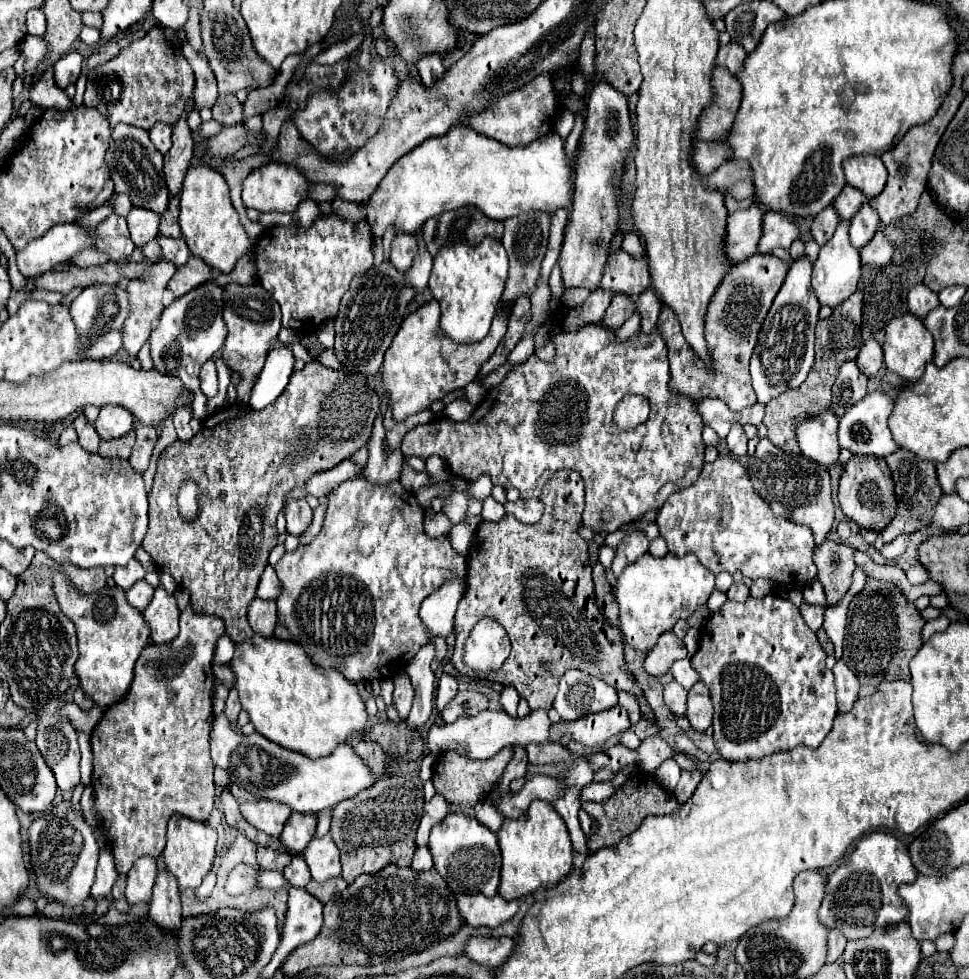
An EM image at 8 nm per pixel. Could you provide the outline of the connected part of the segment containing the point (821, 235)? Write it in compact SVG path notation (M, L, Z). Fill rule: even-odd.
M833 206L825 208L823 212L819 212L819 214L813 218L813 222L811 222L813 240L815 240L819 246L823 246L823 244L833 236L839 220L841 220L841 218L839 218L839 214L837 214L837 210L835 210Z

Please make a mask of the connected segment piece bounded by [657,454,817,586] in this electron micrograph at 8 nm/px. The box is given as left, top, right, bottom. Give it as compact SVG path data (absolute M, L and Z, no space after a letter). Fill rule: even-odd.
M727 454L719 456L713 464L705 464L699 480L693 486L673 492L667 498L665 506L661 508L657 516L657 526L669 546L669 552L677 552L679 556L683 556L685 552L691 552L713 574L741 572L747 578L749 576L767 578L785 586L807 584L817 578L817 566L813 562L815 542L809 528L805 528L803 524L793 524L791 520L785 520L783 516L775 516L769 504L753 490L747 470L739 464L737 458L727 456Z

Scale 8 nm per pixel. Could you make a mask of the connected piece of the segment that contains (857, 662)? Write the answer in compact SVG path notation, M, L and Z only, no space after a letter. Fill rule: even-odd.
M869 578L865 590L853 598L849 604L845 640L843 640L843 660L849 664L853 674L861 684L879 686L887 680L911 680L909 660L921 648L921 628L925 620L919 610L909 602L895 584L881 584Z

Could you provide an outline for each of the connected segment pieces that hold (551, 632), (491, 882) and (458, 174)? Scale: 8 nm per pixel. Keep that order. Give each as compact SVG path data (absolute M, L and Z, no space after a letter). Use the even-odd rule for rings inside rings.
M559 470L553 474L549 484L545 484L541 502L545 504L545 516L537 524L523 524L513 516L505 516L501 522L481 522L475 534L471 552L469 552L469 570L467 570L467 590L459 602L457 616L455 616L455 630L457 642L451 662L455 668L465 676L485 678L491 682L513 684L519 690L519 696L527 700L531 710L543 708L551 710L553 698L557 694L559 678L569 668L585 670L607 684L613 684L617 690L633 692L637 698L641 694L639 686L633 682L633 674L625 662L625 646L619 628L611 626L599 612L595 598L593 598L593 578L591 578L591 564L587 542L579 536L577 528L581 524L581 512L585 506L585 486L577 472L573 470ZM481 618L497 620L511 638L511 656L497 672L479 672L471 670L463 664L463 644L469 638L473 626Z
M451 812L441 824L433 826L427 846L433 856L435 870L443 876L443 880L453 888L455 894L497 894L501 872L499 844L497 836L479 820L467 818L459 812Z
M453 126L447 134L425 140L425 144L419 144L417 148L407 152L389 168L389 172L385 174L385 178L379 182L377 190L365 204L367 222L373 230L373 236L381 238L387 226L391 224L401 232L415 234L429 218L447 210L457 210L461 206L477 206L487 218L501 220L501 222L529 210L547 212L547 214L555 214L561 208L571 210L573 168L575 168L575 160L569 160L565 152L565 140L559 138L557 132L539 136L527 146L511 148L499 140L485 138L483 134L477 134L467 126Z

